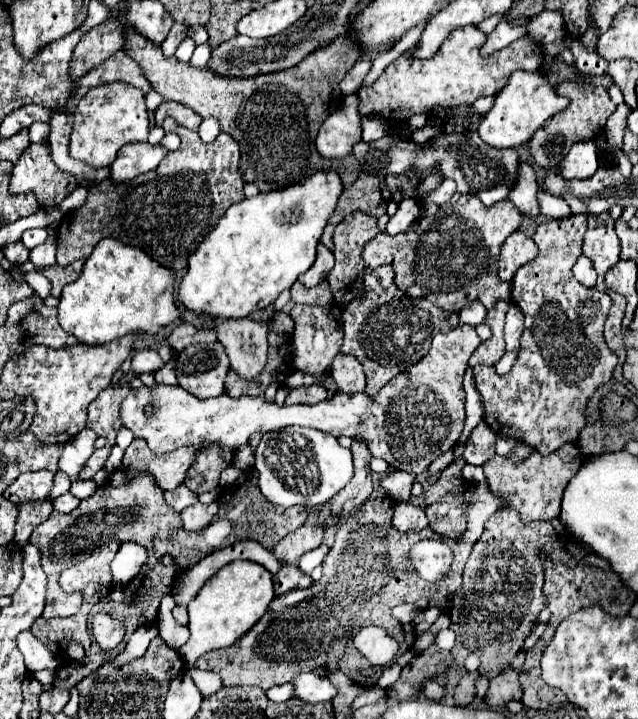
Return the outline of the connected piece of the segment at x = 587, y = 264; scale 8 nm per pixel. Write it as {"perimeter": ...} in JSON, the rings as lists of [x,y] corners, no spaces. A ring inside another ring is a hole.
{"perimeter":[[[584,255],[578,257],[572,273],[574,273],[574,277],[576,277],[582,285],[586,285],[586,287],[594,287],[594,285],[596,285],[596,271],[594,271],[592,261],[590,261],[588,257],[584,257]]]}

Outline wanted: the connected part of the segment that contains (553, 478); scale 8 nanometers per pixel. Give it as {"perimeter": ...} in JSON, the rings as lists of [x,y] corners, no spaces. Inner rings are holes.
{"perimeter":[[[564,443],[560,449],[556,449],[548,457],[540,457],[540,453],[536,451],[532,451],[532,455],[526,457],[524,461],[512,461],[508,457],[494,455],[484,465],[484,473],[488,477],[490,491],[502,501],[502,507],[516,509],[520,519],[526,523],[550,521],[558,517],[562,491],[566,489],[568,481],[578,473],[582,459],[584,457],[574,443]]]}

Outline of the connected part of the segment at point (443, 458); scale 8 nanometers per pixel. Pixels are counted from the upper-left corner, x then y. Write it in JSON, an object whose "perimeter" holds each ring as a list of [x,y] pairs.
{"perimeter":[[[454,445],[450,451],[442,453],[442,455],[428,467],[428,473],[430,473],[430,475],[436,475],[436,473],[440,473],[442,469],[446,469],[446,467],[454,461],[454,451],[456,451],[456,445]]]}

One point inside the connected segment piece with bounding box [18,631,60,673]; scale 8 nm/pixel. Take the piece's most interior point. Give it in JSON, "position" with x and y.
{"position":[36,658]}

